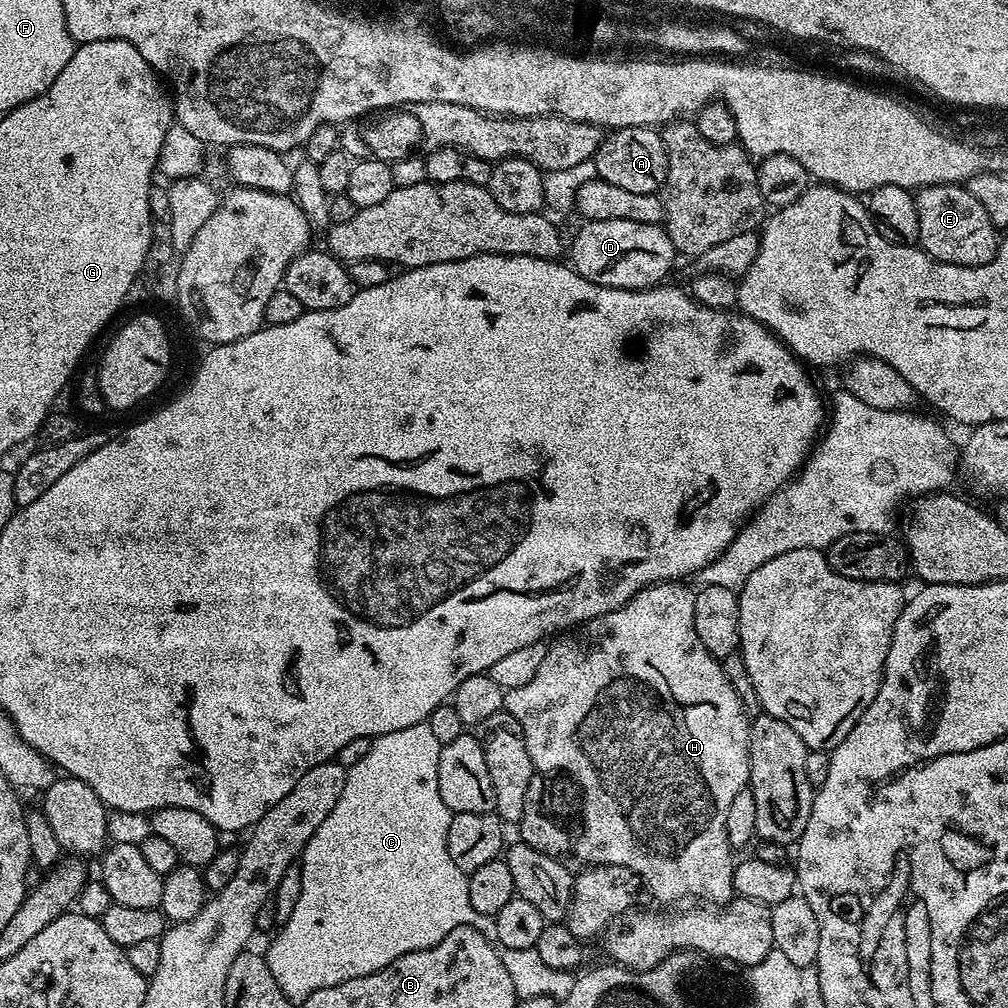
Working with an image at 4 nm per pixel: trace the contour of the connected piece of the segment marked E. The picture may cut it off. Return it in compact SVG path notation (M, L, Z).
M927 184L915 193L918 210L919 247L943 264L957 264L963 268L976 268L997 259L996 223L990 214L959 184Z

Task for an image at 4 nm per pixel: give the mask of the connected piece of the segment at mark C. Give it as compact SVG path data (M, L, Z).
M427 722L406 726L406 730L394 730L390 734L382 734L372 740L372 748L366 754L366 758L358 758L354 766L348 769L346 774L346 786L342 786L342 798L326 814L326 822L318 826L318 830L310 838L298 861L300 869L300 881L302 882L302 894L298 898L298 906L294 906L294 914L279 929L280 933L272 940L272 945L266 951L266 959L278 986L286 994L286 998L293 1002L303 1002L323 988L338 986L350 978L362 978L390 966L402 954L410 954L414 950L426 950L446 938L450 930L460 928L464 924L475 926L485 938L496 940L496 921L490 916L480 916L478 910L468 897L468 878L465 872L458 866L454 866L454 858L450 858L448 849L448 831L453 812L442 802L442 794L438 794L438 758L440 757L441 744L438 738L434 738Z

